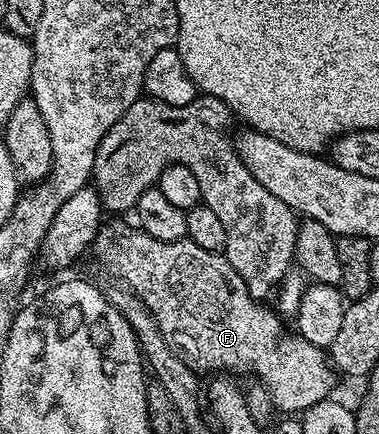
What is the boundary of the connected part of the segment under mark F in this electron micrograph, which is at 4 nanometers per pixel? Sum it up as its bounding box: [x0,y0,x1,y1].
[91,224,339,416]

